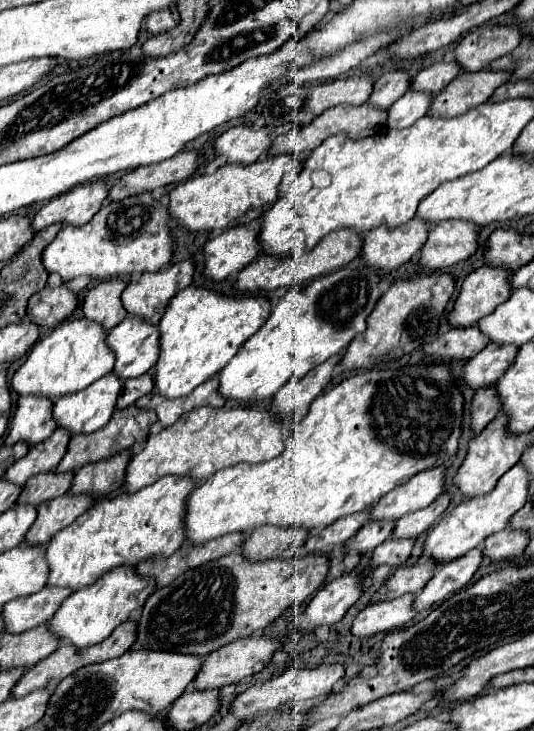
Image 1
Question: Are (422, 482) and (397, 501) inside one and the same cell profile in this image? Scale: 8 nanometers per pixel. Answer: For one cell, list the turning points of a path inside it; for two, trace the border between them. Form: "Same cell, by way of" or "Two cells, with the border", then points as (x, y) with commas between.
Same cell, by way of (418, 499)

